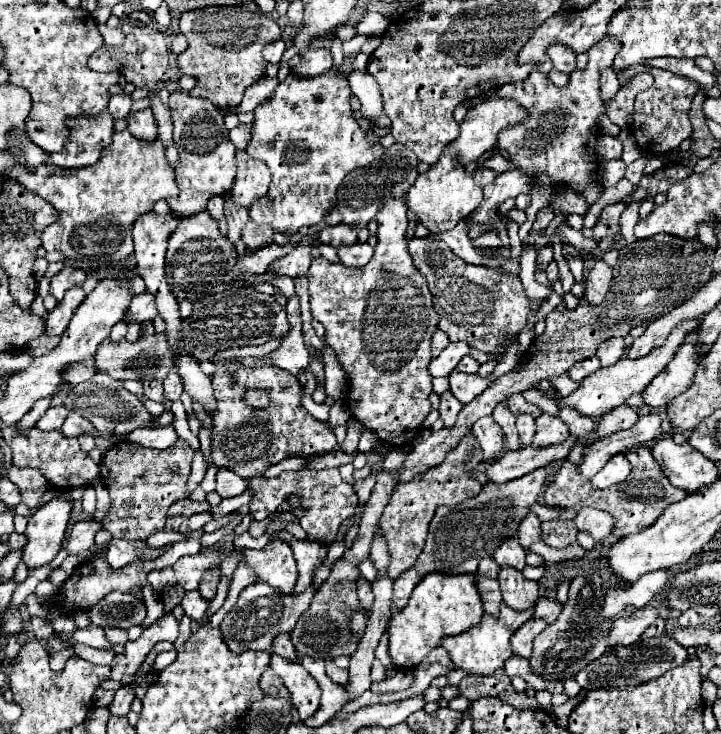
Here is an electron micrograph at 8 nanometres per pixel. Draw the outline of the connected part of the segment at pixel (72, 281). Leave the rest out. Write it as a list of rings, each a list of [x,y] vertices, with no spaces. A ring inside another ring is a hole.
[[[64,267],[58,275],[52,277],[52,283],[50,283],[50,295],[54,295],[54,299],[60,301],[68,289],[82,285],[84,279],[86,279],[86,273],[84,273],[82,269]]]

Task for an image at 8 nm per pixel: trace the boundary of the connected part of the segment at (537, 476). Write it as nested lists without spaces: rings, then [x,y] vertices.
[[[538,469],[508,483],[488,483],[482,487],[482,491],[476,497],[460,505],[440,507],[432,519],[428,539],[426,539],[426,547],[430,547],[430,557],[424,555],[418,561],[418,565],[404,571],[396,579],[396,589],[394,589],[396,609],[402,609],[408,603],[412,589],[428,573],[434,573],[434,571],[442,571],[448,575],[476,573],[482,557],[492,555],[502,545],[502,541],[516,535],[520,521],[530,513],[528,511],[530,503],[538,499],[538,493],[542,491],[544,481],[546,481],[546,469]]]

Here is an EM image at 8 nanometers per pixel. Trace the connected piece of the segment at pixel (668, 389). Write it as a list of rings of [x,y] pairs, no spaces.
[[[698,331],[686,337],[668,367],[652,379],[652,383],[642,391],[642,401],[652,409],[664,407],[676,395],[684,393],[694,379],[698,367]]]

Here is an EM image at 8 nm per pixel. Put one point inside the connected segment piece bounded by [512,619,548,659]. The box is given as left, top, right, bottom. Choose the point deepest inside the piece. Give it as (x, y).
(522, 641)

